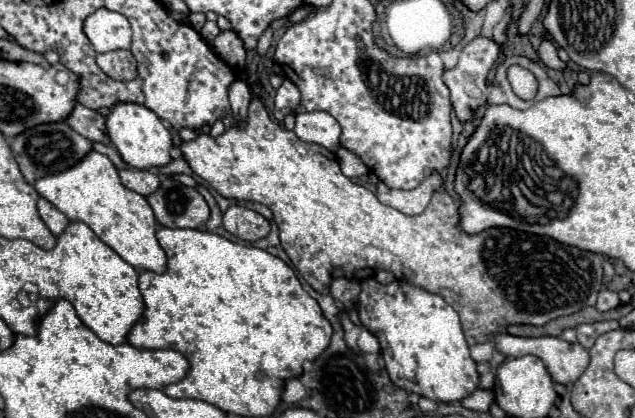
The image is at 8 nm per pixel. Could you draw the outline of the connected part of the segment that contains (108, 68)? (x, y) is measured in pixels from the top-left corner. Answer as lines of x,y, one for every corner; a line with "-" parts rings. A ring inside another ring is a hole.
130,36
130,48
120,48
120,50
104,52
104,54
98,54
98,56
96,56
96,64
98,64
98,66
102,68
102,72
104,72
106,76
110,76
112,80
126,82
126,80
134,80
134,78
138,76
132,42
134,42
134,38

